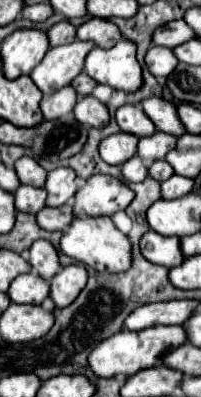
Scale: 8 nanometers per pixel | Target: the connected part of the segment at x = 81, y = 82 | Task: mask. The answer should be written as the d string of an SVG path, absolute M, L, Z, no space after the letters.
M79 73L79 75L71 81L71 87L77 91L79 97L91 95L91 91L93 91L95 85L97 85L97 83L95 83L91 77L87 77L87 73Z

